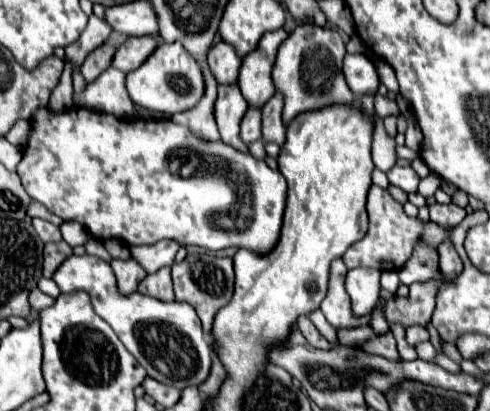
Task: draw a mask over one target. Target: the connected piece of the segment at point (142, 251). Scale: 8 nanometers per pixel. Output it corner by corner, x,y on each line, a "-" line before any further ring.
161,240
153,246
133,246
131,256
147,270
147,274
153,274
163,266
171,266
179,248
181,248
179,242

